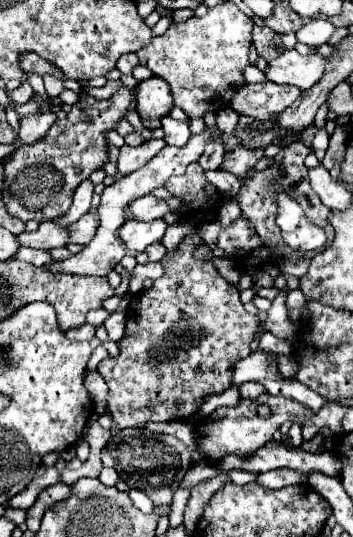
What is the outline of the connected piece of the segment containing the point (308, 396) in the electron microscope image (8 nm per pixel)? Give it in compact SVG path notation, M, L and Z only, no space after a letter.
M252 352L248 358L236 362L234 374L232 374L232 386L240 386L250 380L264 384L268 394L298 400L314 414L326 404L326 398L322 398L320 394L314 394L308 386L302 386L298 380L282 378L278 374L272 352Z

